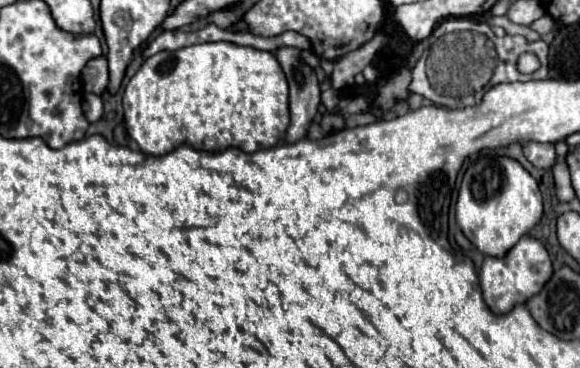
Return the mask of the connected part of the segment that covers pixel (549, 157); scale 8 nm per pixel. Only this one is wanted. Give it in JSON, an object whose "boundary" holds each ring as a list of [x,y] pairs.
{"boundary":[[[524,143],[524,155],[530,159],[534,167],[542,167],[542,169],[552,167],[556,159],[552,143]]]}

